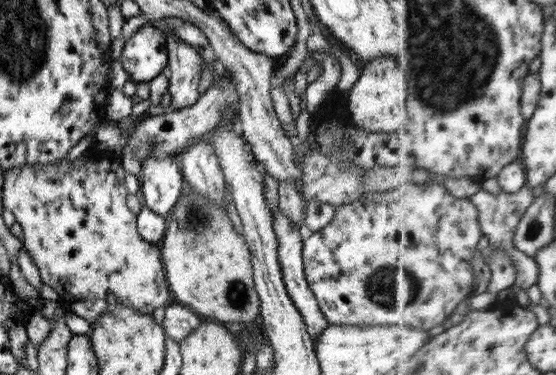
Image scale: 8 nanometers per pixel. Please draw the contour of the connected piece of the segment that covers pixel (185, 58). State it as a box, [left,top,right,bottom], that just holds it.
[165,33,205,111]

